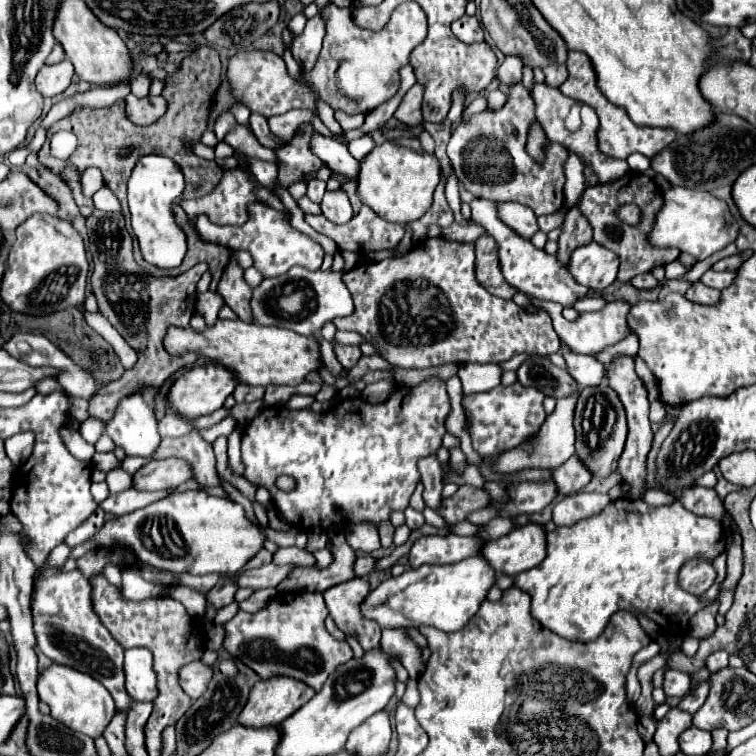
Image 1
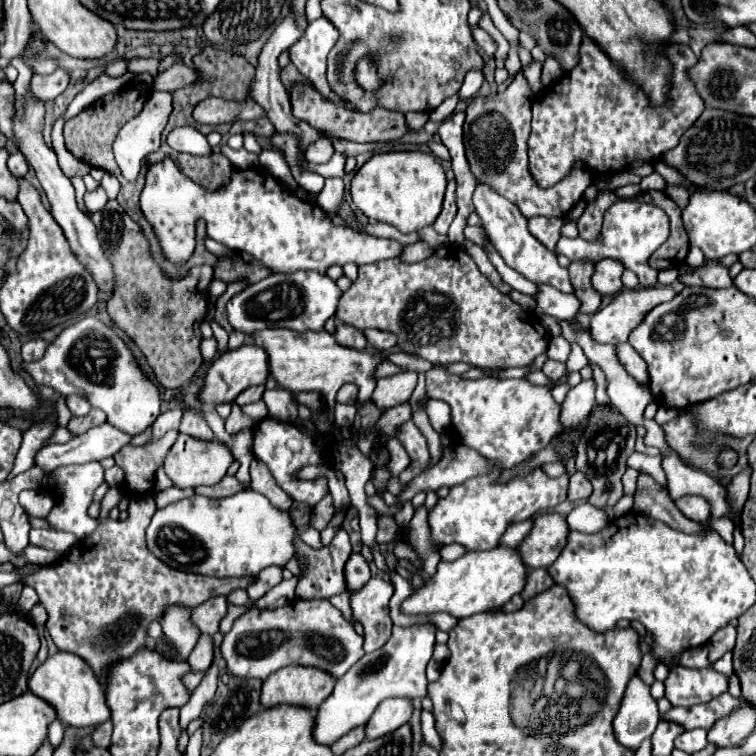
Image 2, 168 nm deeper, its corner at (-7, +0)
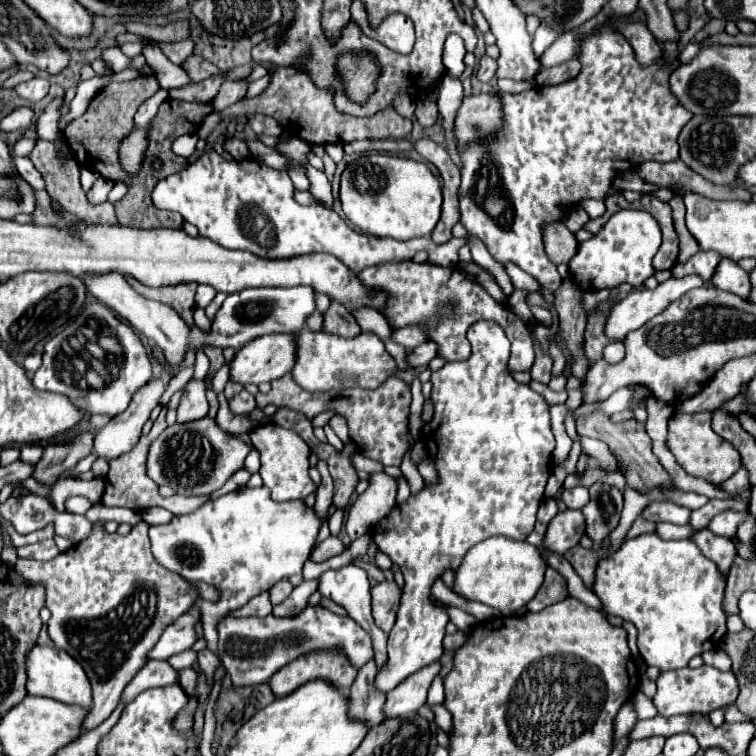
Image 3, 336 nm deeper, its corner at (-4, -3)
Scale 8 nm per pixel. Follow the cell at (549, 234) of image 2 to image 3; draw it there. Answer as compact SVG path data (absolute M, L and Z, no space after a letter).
M561 220L549 222L543 228L543 244L545 244L545 252L553 264L567 262L573 256L573 250L577 250L575 236L567 230L567 226Z

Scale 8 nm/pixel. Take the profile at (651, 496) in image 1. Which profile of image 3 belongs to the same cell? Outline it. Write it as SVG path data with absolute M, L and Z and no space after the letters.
M723 510L719 512L717 516L713 516L713 520L709 522L709 528L715 532L715 534L721 534L721 536L727 536L727 538L733 538L737 534L737 528L741 522L745 522L747 518L751 516L751 512L737 512L737 510Z

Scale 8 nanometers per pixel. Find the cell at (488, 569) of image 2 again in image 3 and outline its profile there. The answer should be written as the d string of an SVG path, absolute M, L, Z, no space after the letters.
M491 536L477 546L473 546L461 566L455 570L455 580L451 590L465 600L475 600L499 610L503 616L515 614L517 608L525 606L539 590L543 582L547 562L537 546L527 542L513 542L501 536Z

